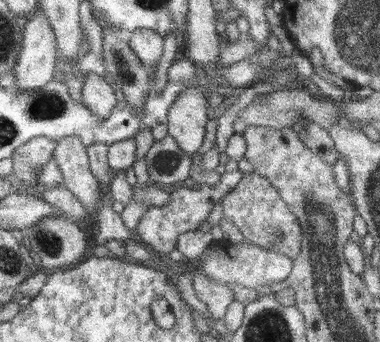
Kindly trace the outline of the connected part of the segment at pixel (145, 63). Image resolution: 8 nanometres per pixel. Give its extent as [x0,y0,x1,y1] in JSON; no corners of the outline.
[127,28,163,69]

